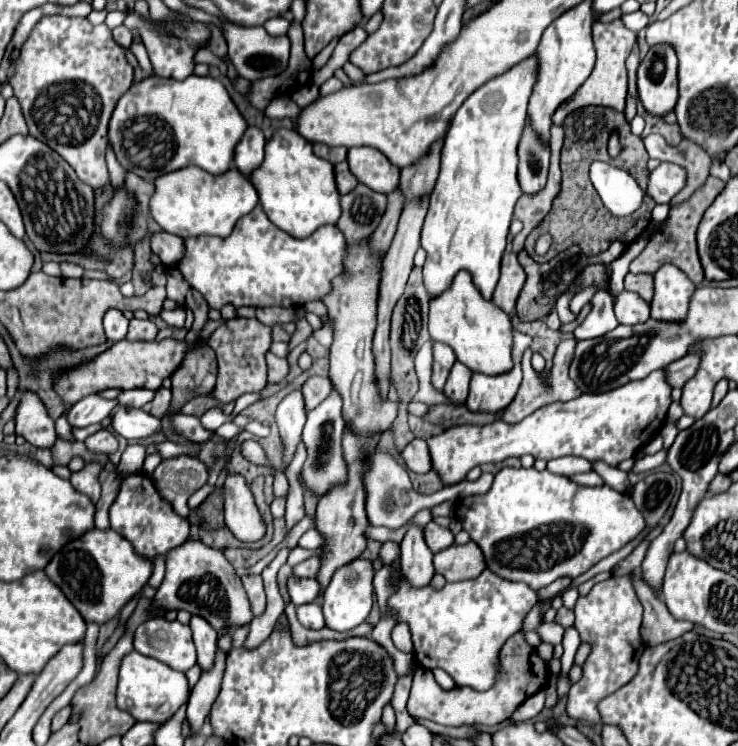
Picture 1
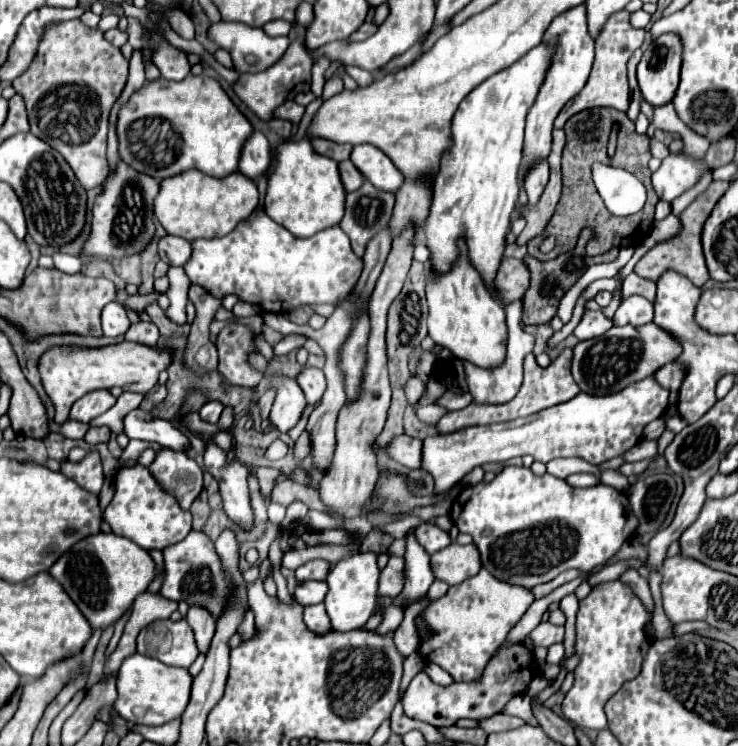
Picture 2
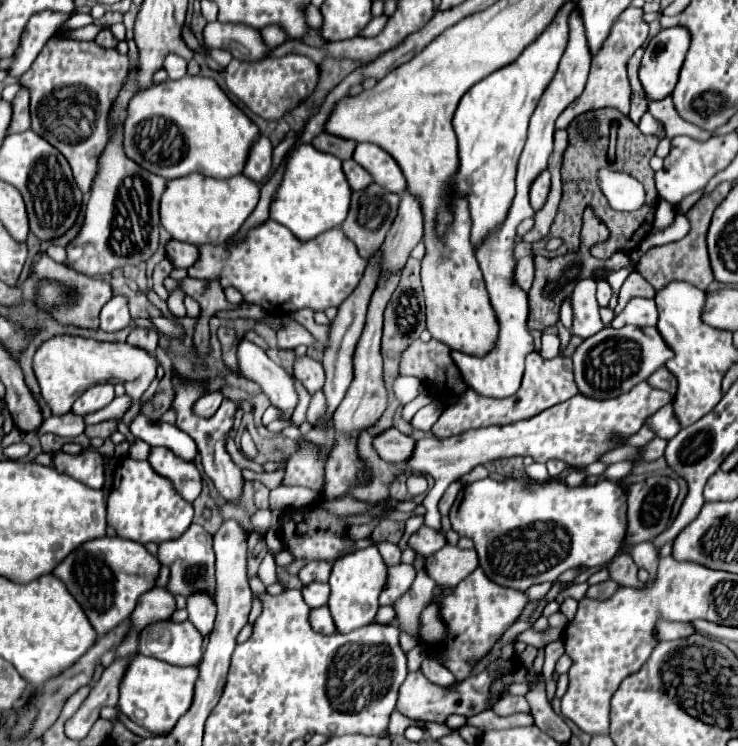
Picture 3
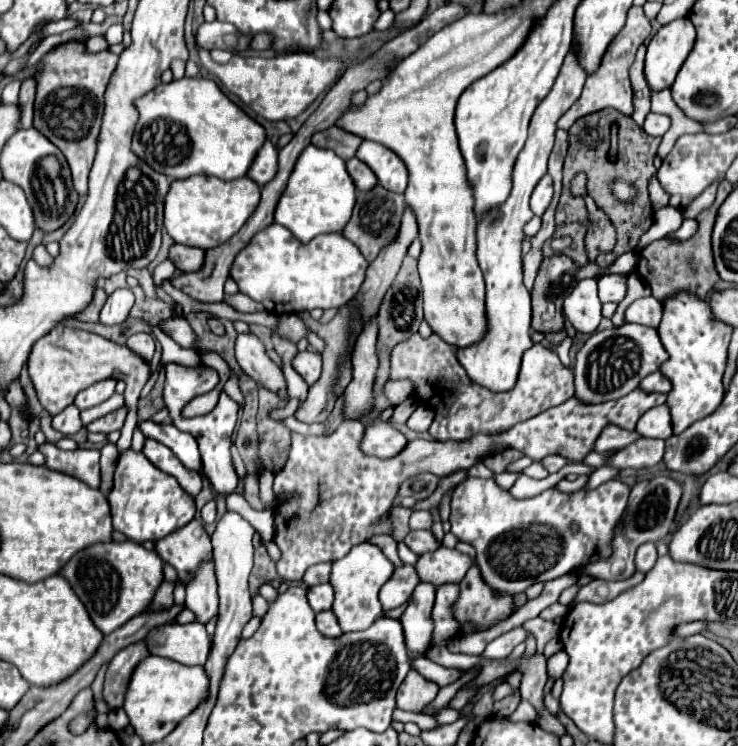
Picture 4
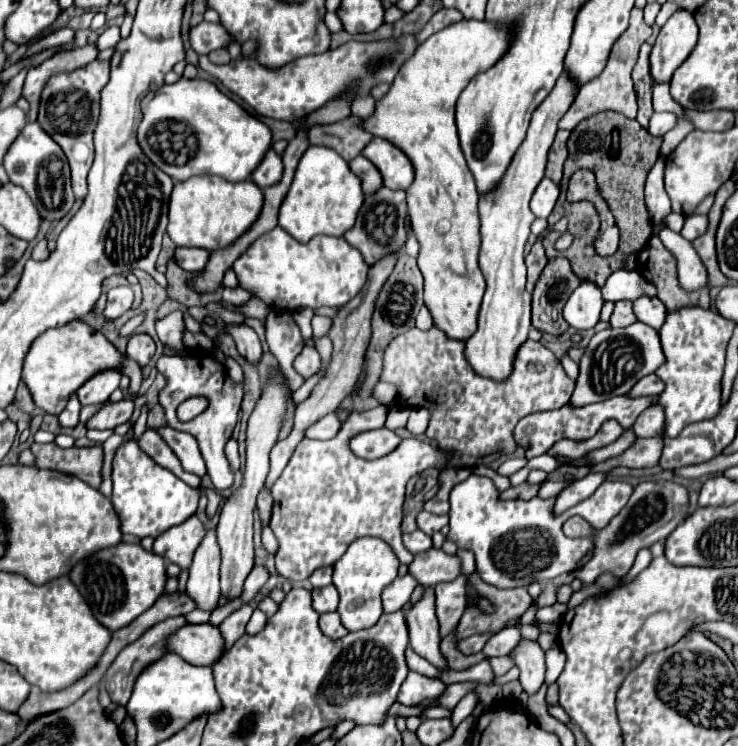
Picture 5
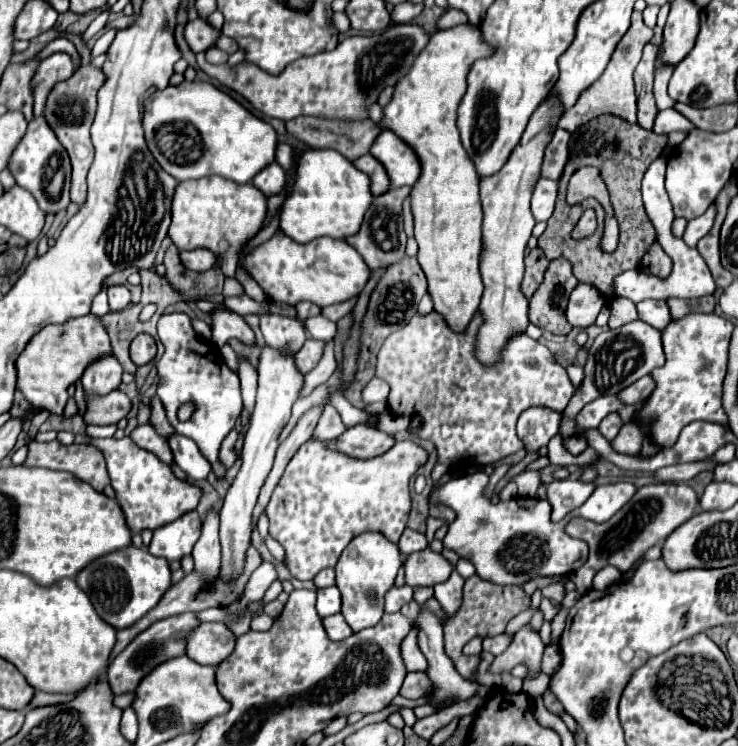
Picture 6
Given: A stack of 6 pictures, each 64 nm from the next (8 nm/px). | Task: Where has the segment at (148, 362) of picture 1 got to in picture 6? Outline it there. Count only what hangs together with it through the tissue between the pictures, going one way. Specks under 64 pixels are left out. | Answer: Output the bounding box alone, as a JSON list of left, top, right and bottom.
[18,314,110,414]

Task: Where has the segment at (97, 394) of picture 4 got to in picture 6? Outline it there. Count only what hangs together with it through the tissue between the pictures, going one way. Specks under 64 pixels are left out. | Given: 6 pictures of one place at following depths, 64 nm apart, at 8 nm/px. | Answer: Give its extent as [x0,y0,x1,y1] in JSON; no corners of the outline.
[82,356,122,396]

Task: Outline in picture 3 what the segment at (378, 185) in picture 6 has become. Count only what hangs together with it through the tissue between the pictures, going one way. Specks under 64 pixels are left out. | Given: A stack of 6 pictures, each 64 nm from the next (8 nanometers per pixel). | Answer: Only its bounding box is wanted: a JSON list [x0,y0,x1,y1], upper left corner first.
[342,160,372,190]

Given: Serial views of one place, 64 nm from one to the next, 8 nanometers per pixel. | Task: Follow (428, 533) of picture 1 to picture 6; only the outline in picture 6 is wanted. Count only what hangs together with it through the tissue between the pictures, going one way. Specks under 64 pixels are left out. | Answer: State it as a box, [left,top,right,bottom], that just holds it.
[398,528,428,556]

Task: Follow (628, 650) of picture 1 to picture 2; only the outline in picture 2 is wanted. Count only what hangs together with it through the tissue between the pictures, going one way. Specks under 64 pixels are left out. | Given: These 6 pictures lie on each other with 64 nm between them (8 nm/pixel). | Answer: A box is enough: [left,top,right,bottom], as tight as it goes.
[562,580,650,730]

